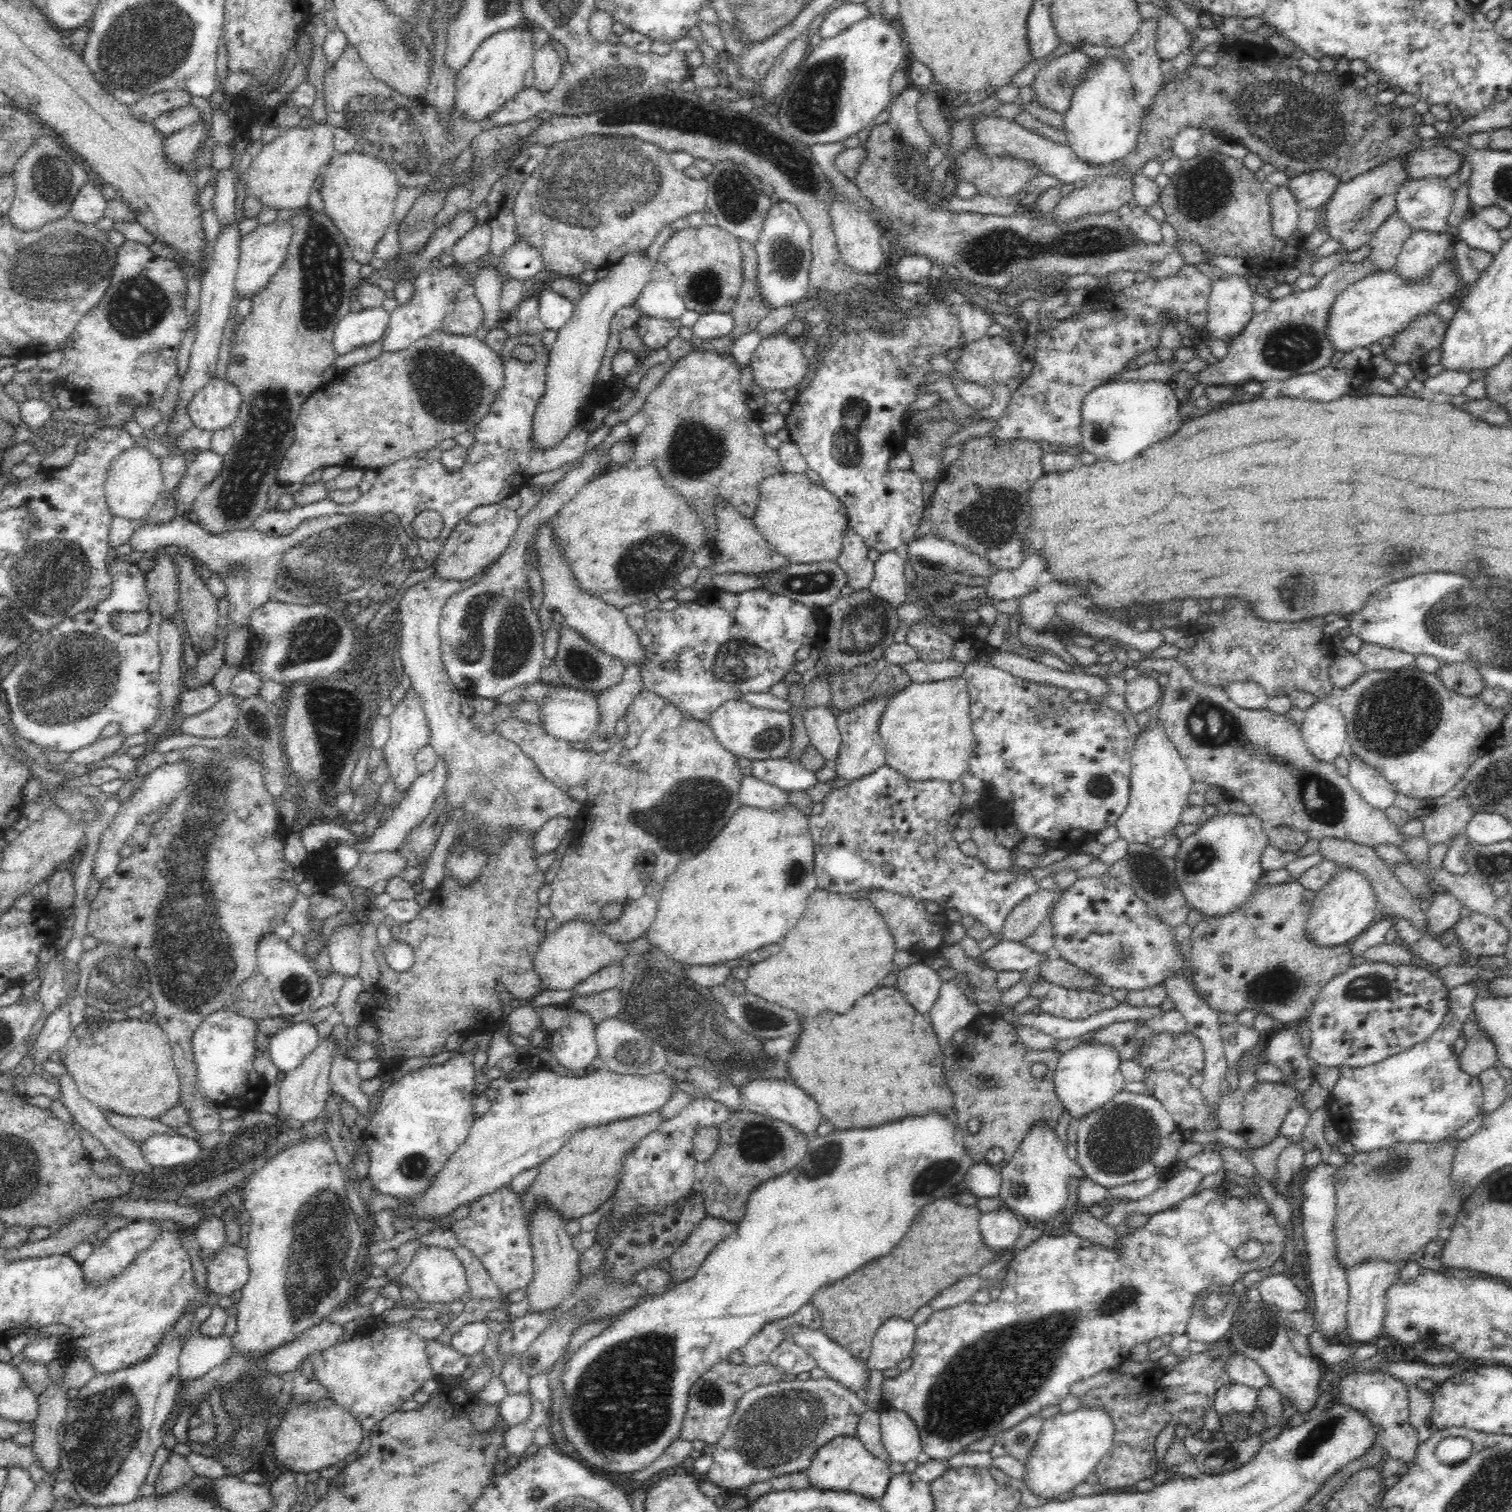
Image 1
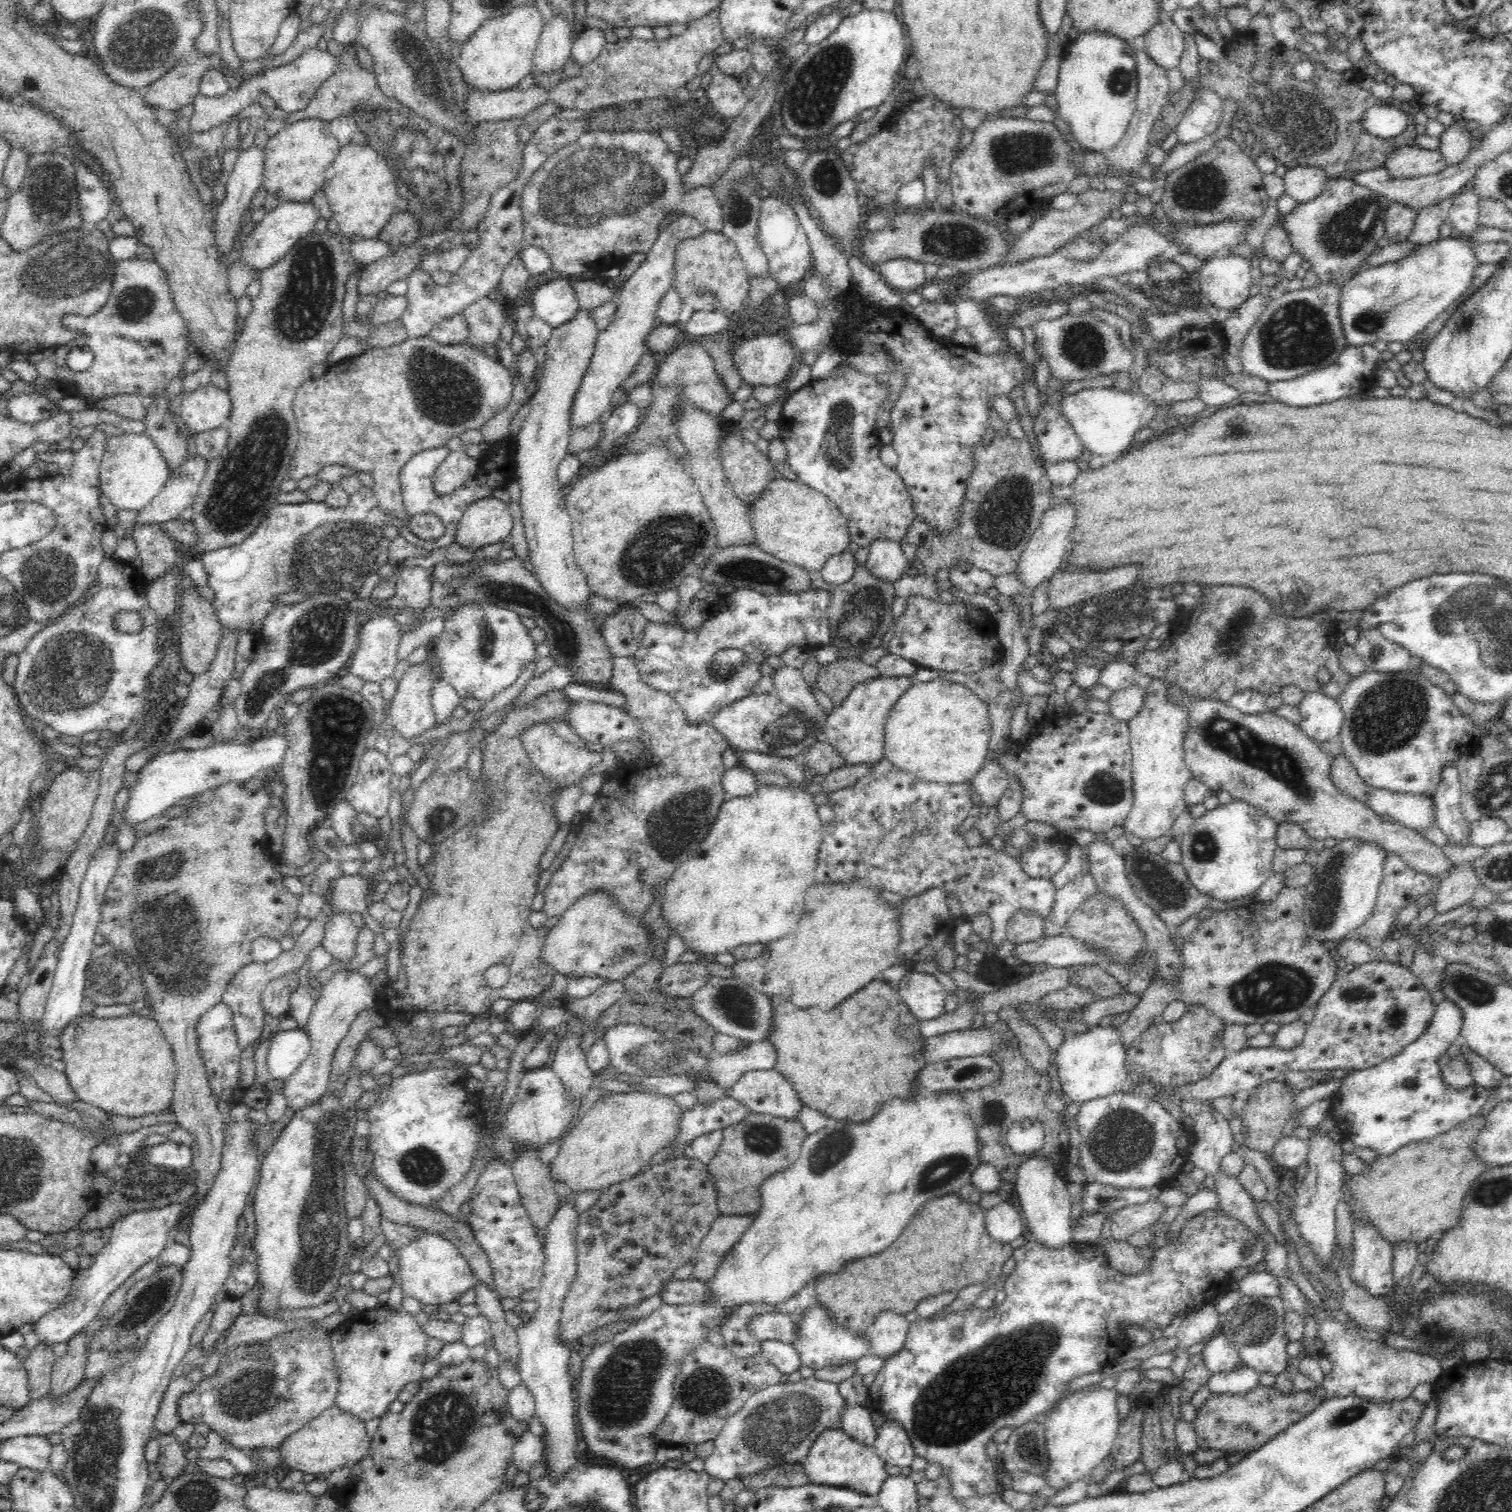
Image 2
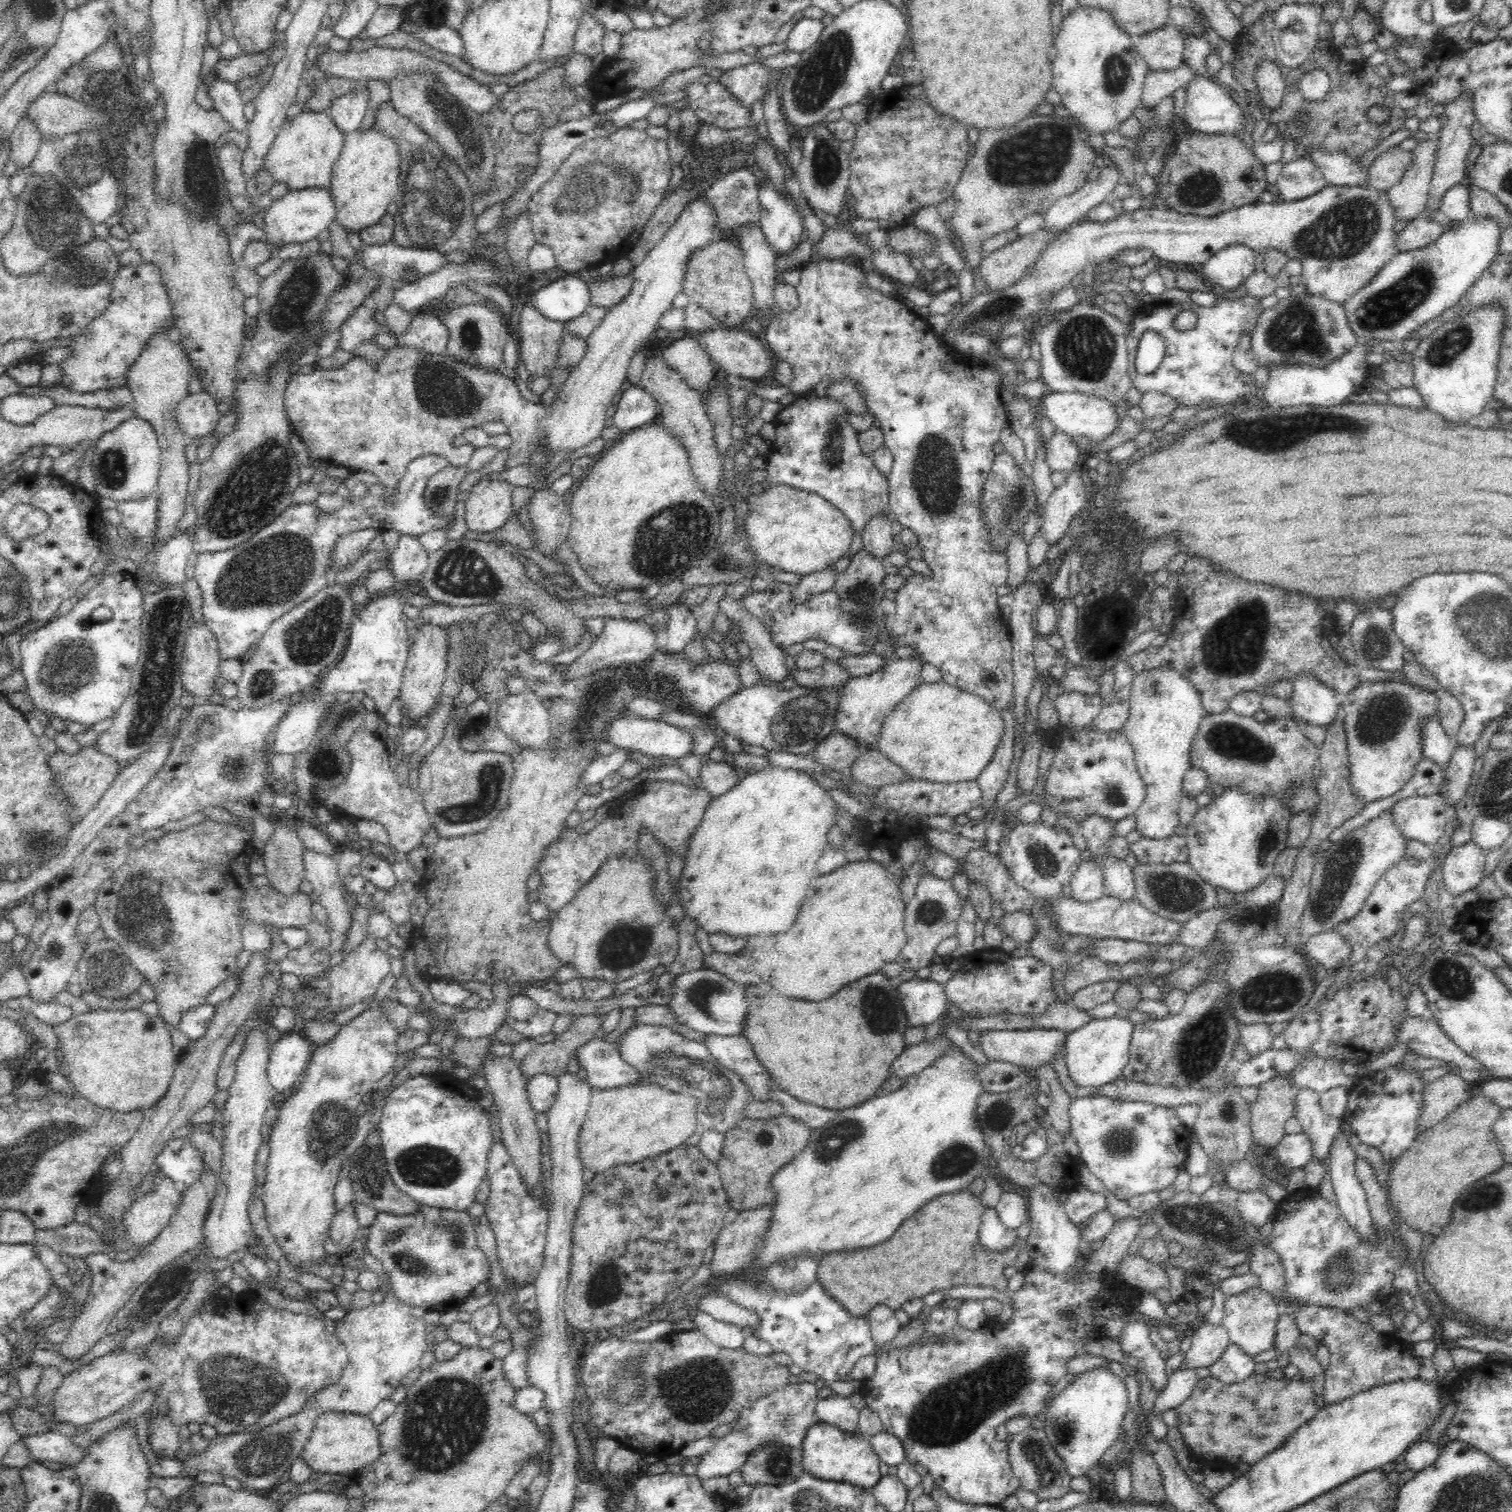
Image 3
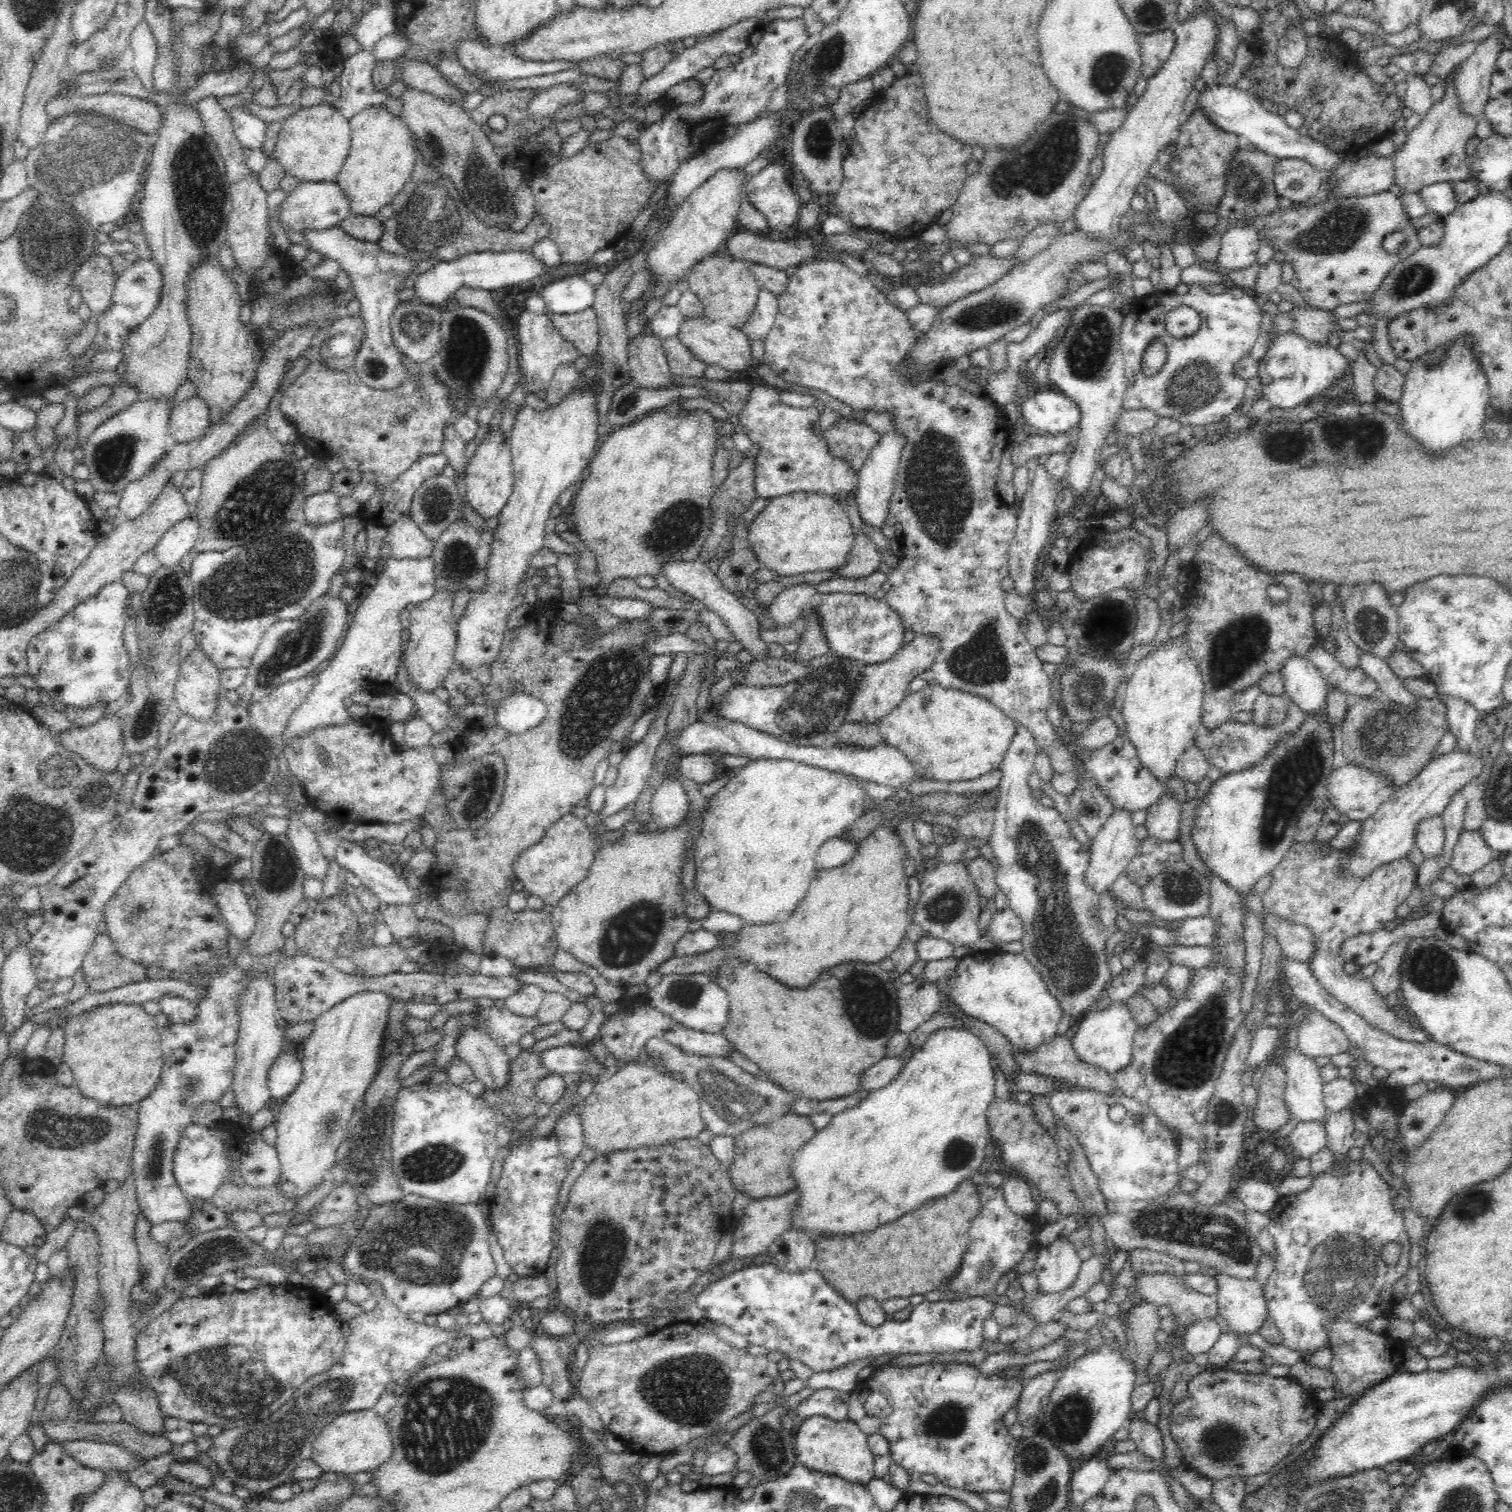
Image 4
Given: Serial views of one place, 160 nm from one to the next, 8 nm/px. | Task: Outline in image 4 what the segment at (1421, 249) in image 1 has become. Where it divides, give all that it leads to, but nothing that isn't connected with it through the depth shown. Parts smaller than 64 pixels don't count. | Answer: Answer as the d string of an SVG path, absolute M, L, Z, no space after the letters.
M1502 21L1498 23L1498 28L1496 28L1492 34L1488 34L1486 38L1482 38L1482 40L1478 41L1474 52L1467 58L1453 80L1456 93L1458 93L1458 99L1460 99L1461 108L1470 116L1481 117L1479 113L1489 100L1489 88L1498 53L1504 48L1501 39L1506 35L1505 30L1499 28L1500 25L1502 25Z

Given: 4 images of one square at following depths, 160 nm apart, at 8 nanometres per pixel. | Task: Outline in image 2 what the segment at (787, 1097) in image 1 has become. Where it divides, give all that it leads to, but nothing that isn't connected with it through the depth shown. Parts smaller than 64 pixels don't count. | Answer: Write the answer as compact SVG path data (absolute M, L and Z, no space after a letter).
M773 1068L742 1072L727 1094L747 1106L752 1113L780 1118L796 1119L803 1104L792 1084Z

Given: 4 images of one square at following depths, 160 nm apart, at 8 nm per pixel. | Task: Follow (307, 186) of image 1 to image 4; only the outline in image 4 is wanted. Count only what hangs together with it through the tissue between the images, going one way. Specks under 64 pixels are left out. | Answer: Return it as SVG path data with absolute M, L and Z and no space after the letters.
M329 102L316 104L312 108L302 108L283 122L272 156L279 160L286 174L295 176L300 182L334 182L337 180L343 162L349 153L351 128L349 119Z

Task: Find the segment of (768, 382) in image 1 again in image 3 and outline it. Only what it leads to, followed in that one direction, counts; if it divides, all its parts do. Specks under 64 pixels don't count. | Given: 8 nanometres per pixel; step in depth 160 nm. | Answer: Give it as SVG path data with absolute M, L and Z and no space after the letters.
M724 324L700 331L696 339L701 343L702 349L710 355L716 371L722 374L732 374L736 377L746 379L764 379L771 376L773 367L776 365L776 358L768 351L760 336L753 335L744 327L730 327Z

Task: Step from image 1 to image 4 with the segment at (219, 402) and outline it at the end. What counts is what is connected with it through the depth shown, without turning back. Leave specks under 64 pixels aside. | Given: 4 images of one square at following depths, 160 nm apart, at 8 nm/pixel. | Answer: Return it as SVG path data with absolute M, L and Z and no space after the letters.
M194 395L175 404L169 420L169 435L177 443L186 443L203 436L208 430L208 405Z

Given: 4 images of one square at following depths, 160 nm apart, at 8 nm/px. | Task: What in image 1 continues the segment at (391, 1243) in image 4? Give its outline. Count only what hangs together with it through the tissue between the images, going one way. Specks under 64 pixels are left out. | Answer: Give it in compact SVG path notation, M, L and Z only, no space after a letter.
M421 1245L411 1264L400 1276L400 1283L418 1295L418 1304L456 1303L468 1292L468 1280L461 1261L447 1248Z

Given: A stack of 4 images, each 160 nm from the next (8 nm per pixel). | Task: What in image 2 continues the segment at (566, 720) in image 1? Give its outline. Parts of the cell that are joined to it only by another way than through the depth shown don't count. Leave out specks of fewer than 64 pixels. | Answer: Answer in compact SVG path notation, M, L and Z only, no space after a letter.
M572 703L567 722L588 743L600 743L605 747L623 740L639 740L641 735L639 720L621 708L605 703Z

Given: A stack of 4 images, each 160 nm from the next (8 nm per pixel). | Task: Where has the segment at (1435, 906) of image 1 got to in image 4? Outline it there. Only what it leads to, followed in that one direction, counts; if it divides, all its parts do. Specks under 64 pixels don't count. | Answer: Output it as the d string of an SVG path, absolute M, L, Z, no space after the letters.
M1463 829L1463 832L1458 837L1449 865L1456 872L1470 876L1478 868L1482 868L1491 862L1496 856L1496 853L1486 845L1480 830L1470 831Z

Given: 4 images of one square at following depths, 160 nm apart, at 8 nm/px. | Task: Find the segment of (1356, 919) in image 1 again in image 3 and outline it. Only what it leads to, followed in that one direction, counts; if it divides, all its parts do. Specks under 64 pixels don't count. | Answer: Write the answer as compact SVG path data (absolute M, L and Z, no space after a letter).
M1392 810L1382 812L1377 818L1370 820L1364 826L1348 832L1342 840L1333 843L1326 854L1316 862L1311 876L1309 901L1302 916L1302 935L1313 936L1323 931L1331 931L1337 925L1354 917L1362 908L1366 896L1370 894L1380 876L1406 857L1408 839L1396 827Z

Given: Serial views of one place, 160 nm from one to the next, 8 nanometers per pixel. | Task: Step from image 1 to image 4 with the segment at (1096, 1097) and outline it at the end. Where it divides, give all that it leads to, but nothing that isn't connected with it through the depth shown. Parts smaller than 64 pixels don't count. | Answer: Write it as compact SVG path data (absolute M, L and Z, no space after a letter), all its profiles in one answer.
M1125 1001L1113 1002L1104 1009L1097 1006L1088 1010L1078 1024L1078 1030L1070 1043L1078 1059L1086 1065L1092 1065L1114 1075L1118 1070L1128 1067L1132 1061L1133 1042L1137 1031L1137 1022L1128 1010Z

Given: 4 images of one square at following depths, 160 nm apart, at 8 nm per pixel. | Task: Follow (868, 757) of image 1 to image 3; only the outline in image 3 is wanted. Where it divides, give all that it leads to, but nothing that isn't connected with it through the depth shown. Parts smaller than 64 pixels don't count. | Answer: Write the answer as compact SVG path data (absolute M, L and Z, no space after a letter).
M917 652L906 658L895 656L887 660L886 664L864 676L852 677L843 686L838 710L835 714L836 729L846 736L874 748L884 719L917 687L921 681L920 670L924 660Z

